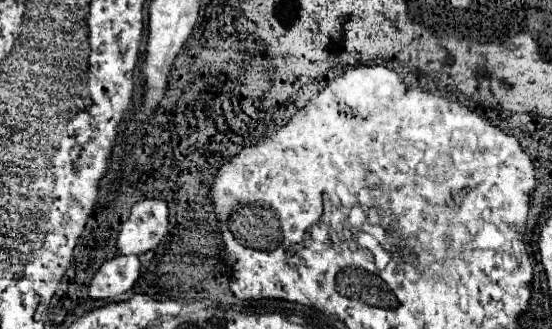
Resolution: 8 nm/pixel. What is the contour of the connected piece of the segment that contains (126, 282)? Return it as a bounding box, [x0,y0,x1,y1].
[90,256,140,300]

